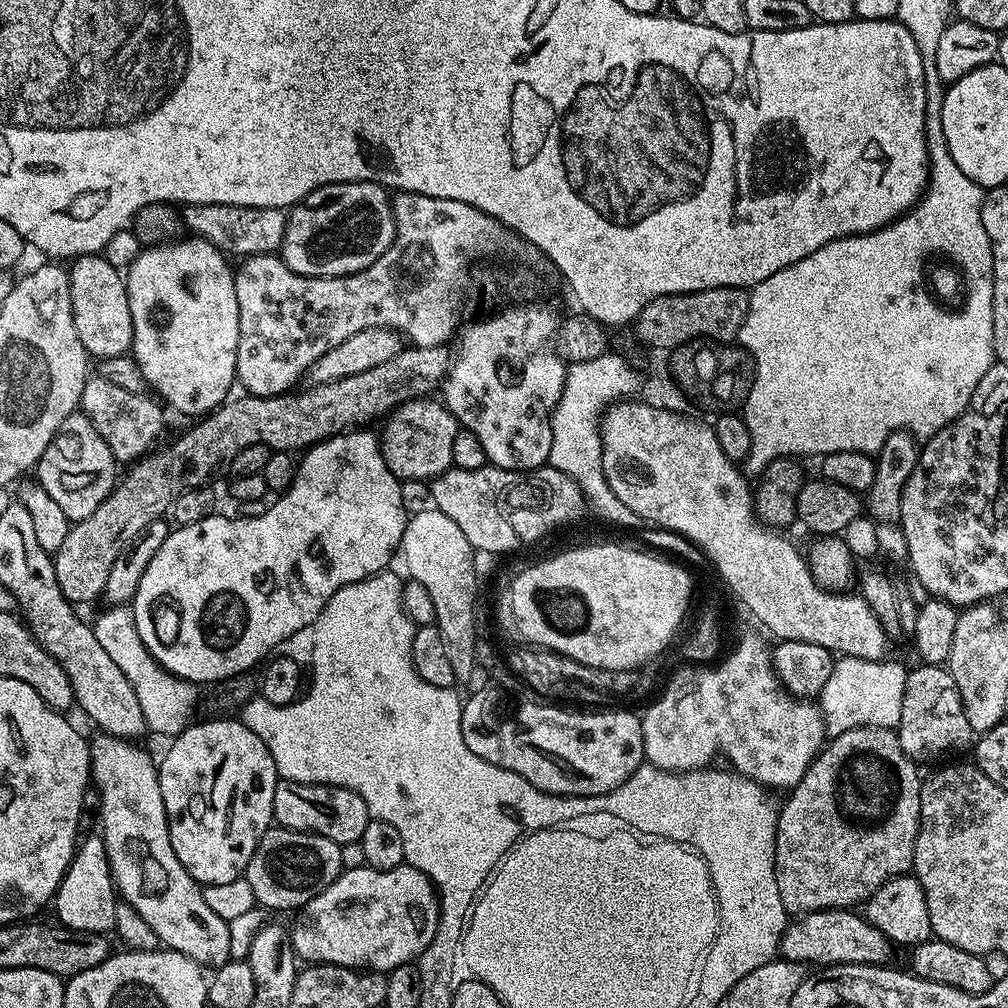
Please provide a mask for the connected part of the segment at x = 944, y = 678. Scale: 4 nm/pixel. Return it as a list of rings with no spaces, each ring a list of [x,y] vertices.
[[[920,664],[909,671],[902,696],[902,716],[896,727],[899,745],[917,764],[936,760],[950,752],[960,750],[974,738],[966,719],[965,708],[958,694],[957,683],[943,665]]]

